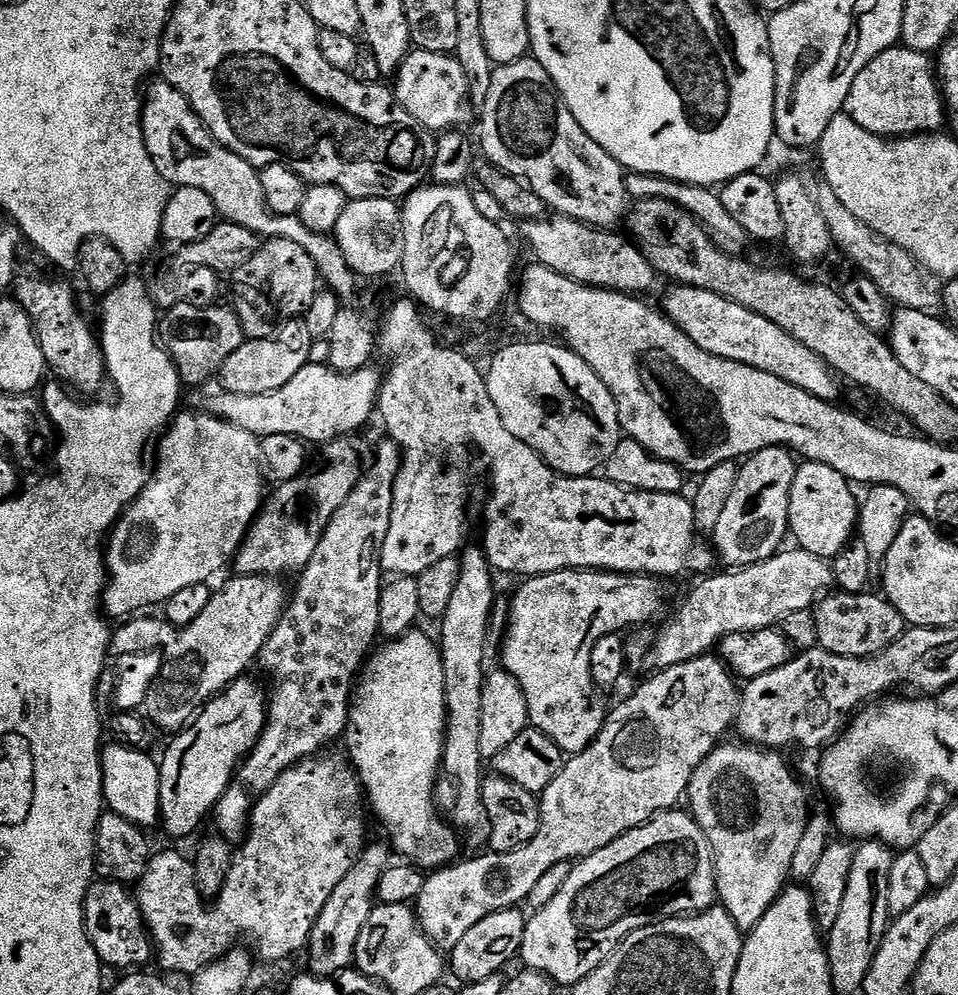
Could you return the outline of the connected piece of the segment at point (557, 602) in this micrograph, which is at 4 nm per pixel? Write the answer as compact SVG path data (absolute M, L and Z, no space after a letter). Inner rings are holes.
M569 570L566 572L551 572L545 576L533 576L525 579L524 584L516 592L516 597L510 600L510 611L508 614L507 629L503 633L502 639L504 639L504 664L502 664L503 671L510 673L511 676L516 679L518 686L522 686L522 694L526 694L526 706L528 707L528 718L531 727L535 728L537 732L546 734L546 738L550 738L557 746L560 747L561 752L565 754L575 754L578 752L584 752L591 746L592 743L598 738L598 734L602 730L606 719L606 707L604 708L604 696L605 693L601 689L596 687L594 678L592 677L592 667L590 666L590 654L594 654L594 646L598 642L598 638L603 636L611 636L619 633L620 628L628 628L631 624L634 626L648 626L653 623L652 619L648 616L648 606L646 606L646 600L654 600L658 602L658 590L652 590L654 582L650 584L648 582L648 576L642 576L642 582L638 582L638 588L636 588L636 582L634 582L634 576L625 576L618 572L598 572L595 570ZM598 580L612 580L612 582L618 582L618 588L616 592L600 592L600 598L596 594L596 582ZM656 592L656 596L652 598L650 594Z

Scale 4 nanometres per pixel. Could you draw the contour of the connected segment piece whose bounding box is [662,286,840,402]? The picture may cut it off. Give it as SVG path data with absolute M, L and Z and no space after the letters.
M672 286L665 294L662 311L674 326L682 329L690 342L694 342L694 346L706 350L706 354L754 366L754 370L774 374L774 378L782 378L790 382L790 386L798 386L823 400L832 402L837 399L835 396L840 388L828 363L818 358L814 350L806 350L802 342L786 334L782 326L774 326L770 318L762 318L762 314L754 314L746 310L746 306L738 306L738 302L730 302L710 290L683 286Z

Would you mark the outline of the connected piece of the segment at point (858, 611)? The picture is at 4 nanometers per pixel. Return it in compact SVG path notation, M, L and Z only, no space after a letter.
M864 590L852 591L856 592L833 591L815 605L812 616L814 626L817 627L816 643L830 654L846 658L876 656L898 642L898 638L906 630L904 619L883 595L867 596Z

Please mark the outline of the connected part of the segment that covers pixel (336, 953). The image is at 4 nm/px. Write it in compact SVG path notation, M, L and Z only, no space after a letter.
M369 843L354 862L350 874L346 874L346 878L338 882L334 894L330 894L326 906L322 906L322 914L318 914L318 922L314 922L306 949L307 971L311 975L323 978L333 977L353 967L358 934L362 926L366 926L366 918L370 918L374 901L378 896L380 879L390 864L390 859L388 860L390 848L387 843L384 844Z

